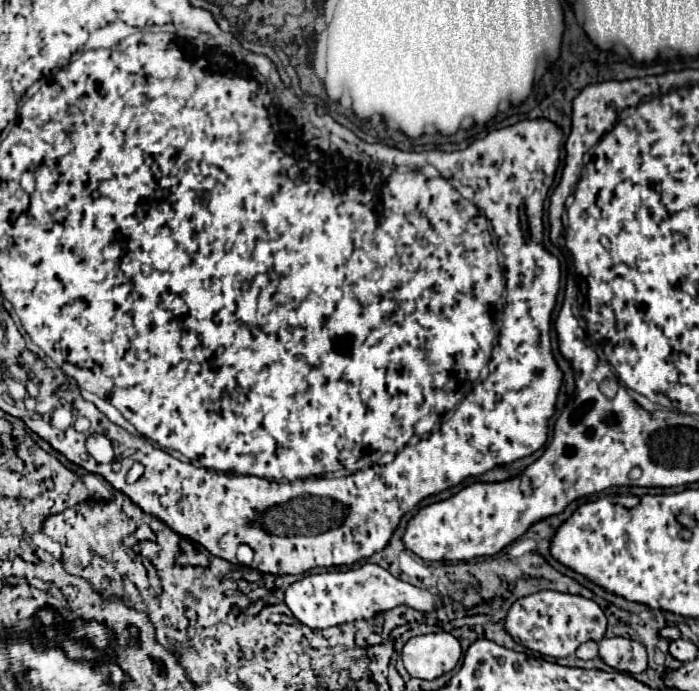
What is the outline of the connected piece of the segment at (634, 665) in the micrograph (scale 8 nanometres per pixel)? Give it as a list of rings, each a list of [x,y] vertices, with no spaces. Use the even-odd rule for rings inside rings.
[[[625,637],[601,639],[599,657],[621,673],[643,673],[647,669],[647,651],[641,643]]]

